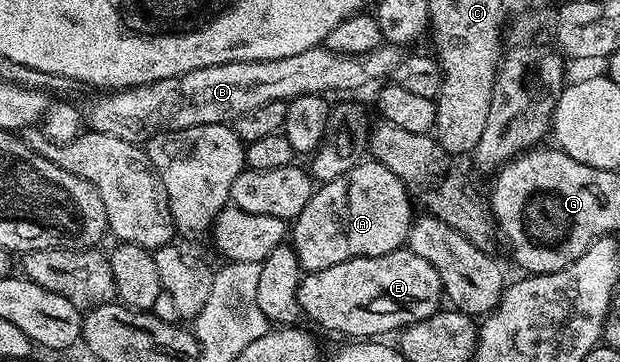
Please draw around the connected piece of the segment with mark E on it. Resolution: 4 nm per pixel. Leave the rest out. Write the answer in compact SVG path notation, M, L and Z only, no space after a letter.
M407 249L378 257L354 257L330 269L309 271L296 288L299 310L318 326L344 335L340 337L384 337L387 331L421 323L441 310L443 295L434 265Z

